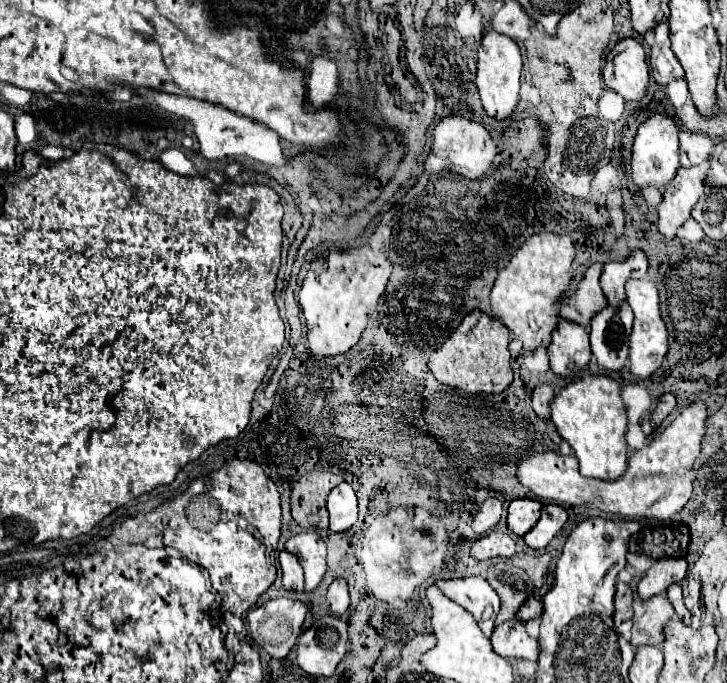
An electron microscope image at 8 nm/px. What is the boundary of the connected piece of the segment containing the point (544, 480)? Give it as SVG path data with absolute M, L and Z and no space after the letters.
M696 401L690 407L686 407L648 445L644 445L628 457L628 467L622 479L586 479L578 473L578 459L574 455L560 455L558 451L544 451L538 455L530 455L528 459L522 459L516 465L516 477L526 489L530 489L542 501L558 503L564 507L584 505L592 501L598 505L600 511L624 519L668 519L674 513L678 513L692 497L692 467L700 453L704 423L706 405L702 401Z

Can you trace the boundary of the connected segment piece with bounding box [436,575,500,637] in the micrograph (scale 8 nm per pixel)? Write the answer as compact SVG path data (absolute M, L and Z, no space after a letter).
M470 575L464 579L438 579L436 587L446 597L462 605L466 611L470 611L478 621L480 629L484 631L484 635L490 637L494 629L494 619L500 611L500 599L484 577Z

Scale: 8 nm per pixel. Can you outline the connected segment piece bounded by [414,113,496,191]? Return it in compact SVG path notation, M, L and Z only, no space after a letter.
M456 113L450 117L444 117L438 121L438 139L434 139L432 153L424 161L424 173L418 177L414 187L418 191L422 191L424 185L428 183L430 173L438 173L442 169L450 169L468 179L480 179L480 177L484 177L486 169L490 167L494 153L496 153L496 145L490 139L490 133L486 131L486 127L482 123L464 119Z

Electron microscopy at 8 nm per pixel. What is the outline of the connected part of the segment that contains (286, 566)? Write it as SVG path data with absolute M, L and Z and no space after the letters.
M286 549L280 553L280 567L282 567L282 585L290 593L302 593L304 591L304 575L298 559L288 553Z

